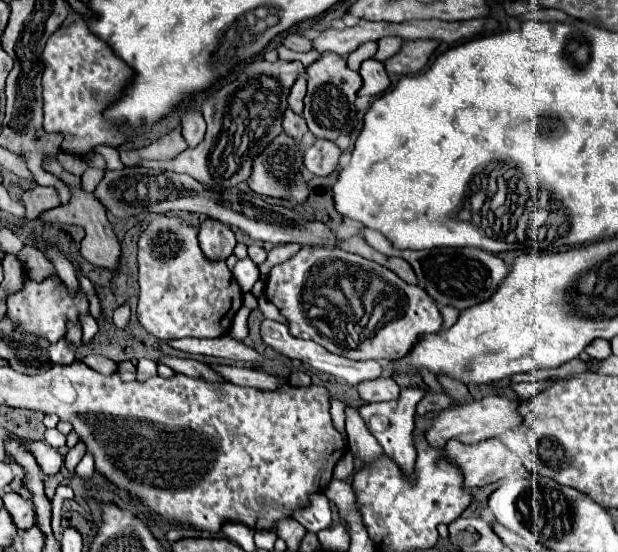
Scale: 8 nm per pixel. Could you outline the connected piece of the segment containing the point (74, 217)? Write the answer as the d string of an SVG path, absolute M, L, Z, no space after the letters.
M45 157L45 159L43 159L43 167L45 167L49 173L61 177L67 185L71 185L73 197L71 197L71 203L69 203L69 205L59 205L59 207L53 209L51 213L39 215L39 221L45 223L45 225L79 225L79 227L83 227L83 229L87 231L87 235L85 235L85 239L83 239L83 243L81 243L81 255L83 255L87 261L91 261L93 265L113 269L113 267L117 265L117 259L119 259L121 249L119 249L119 239L117 239L115 233L113 233L113 227L111 227L111 223L109 223L109 219L107 219L107 213L105 213L103 205L93 197L93 193L83 193L83 191L79 189L79 177L69 175L67 171L63 171L61 165L59 165L53 157Z

